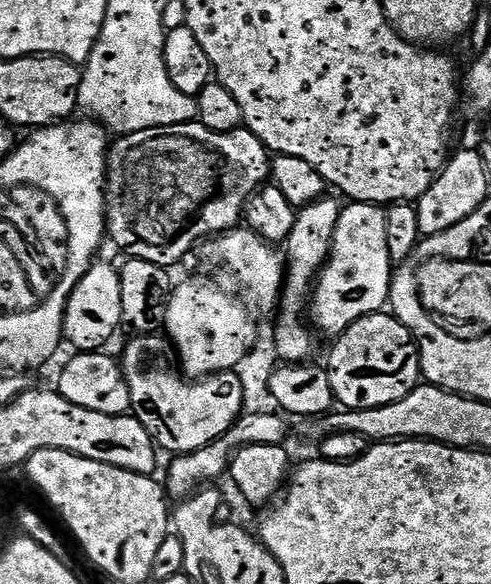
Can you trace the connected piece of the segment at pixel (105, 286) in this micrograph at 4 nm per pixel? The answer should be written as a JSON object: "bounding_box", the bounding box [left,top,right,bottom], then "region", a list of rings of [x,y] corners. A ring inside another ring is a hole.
{"bounding_box":[63,262,123,353],"region":[[[96,262],[91,265],[90,270],[77,282],[73,294],[67,303],[67,309],[63,312],[63,334],[66,343],[75,347],[76,353],[98,352],[106,349],[107,343],[115,336],[115,331],[120,331],[123,319],[121,318],[121,282],[119,281],[119,268],[116,265],[102,264]]]}

